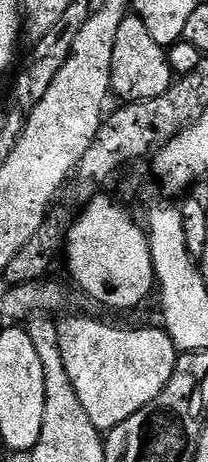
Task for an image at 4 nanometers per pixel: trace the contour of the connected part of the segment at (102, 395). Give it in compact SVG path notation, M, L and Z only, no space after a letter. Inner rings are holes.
M82 320L70 332L66 369L72 386L80 398L80 406L88 410L92 426L108 434L120 422L132 418L136 410L148 406L168 386L176 370L180 351L161 327L113 328L98 320Z

